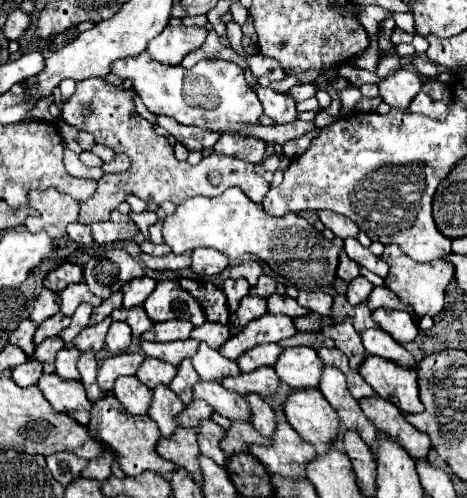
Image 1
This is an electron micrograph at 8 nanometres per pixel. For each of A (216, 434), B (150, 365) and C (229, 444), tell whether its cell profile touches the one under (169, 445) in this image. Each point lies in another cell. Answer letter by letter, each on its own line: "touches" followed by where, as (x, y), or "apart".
A: touches (198, 442)
B: apart
C: apart

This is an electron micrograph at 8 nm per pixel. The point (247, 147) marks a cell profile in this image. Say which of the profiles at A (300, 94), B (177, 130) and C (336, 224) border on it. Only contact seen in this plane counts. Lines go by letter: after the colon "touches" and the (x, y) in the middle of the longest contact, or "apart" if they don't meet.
A: apart
B: touches (216, 140)
C: apart

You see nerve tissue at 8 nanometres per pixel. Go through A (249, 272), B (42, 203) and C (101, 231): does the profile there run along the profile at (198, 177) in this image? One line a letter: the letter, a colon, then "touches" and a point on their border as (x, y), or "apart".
A: apart
B: touches (78, 211)
C: touches (104, 220)

